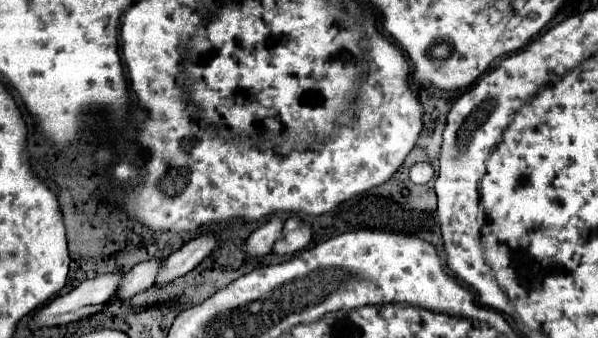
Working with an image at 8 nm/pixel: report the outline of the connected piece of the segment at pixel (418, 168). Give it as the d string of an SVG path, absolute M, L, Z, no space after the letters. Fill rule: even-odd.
M415 163L415 165L411 167L411 181L423 185L423 183L431 181L433 173L435 173L435 171L433 171L433 167L431 167L429 163Z

